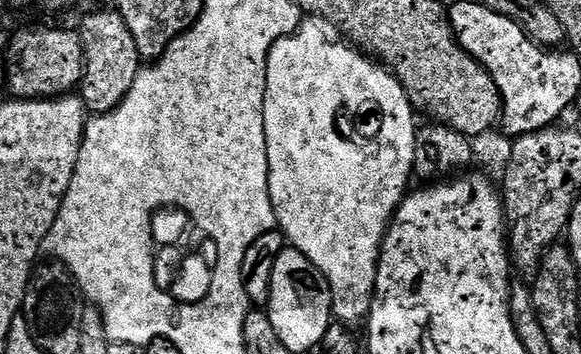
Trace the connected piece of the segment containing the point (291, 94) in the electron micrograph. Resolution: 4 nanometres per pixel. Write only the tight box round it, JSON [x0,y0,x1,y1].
[264,17,416,329]

